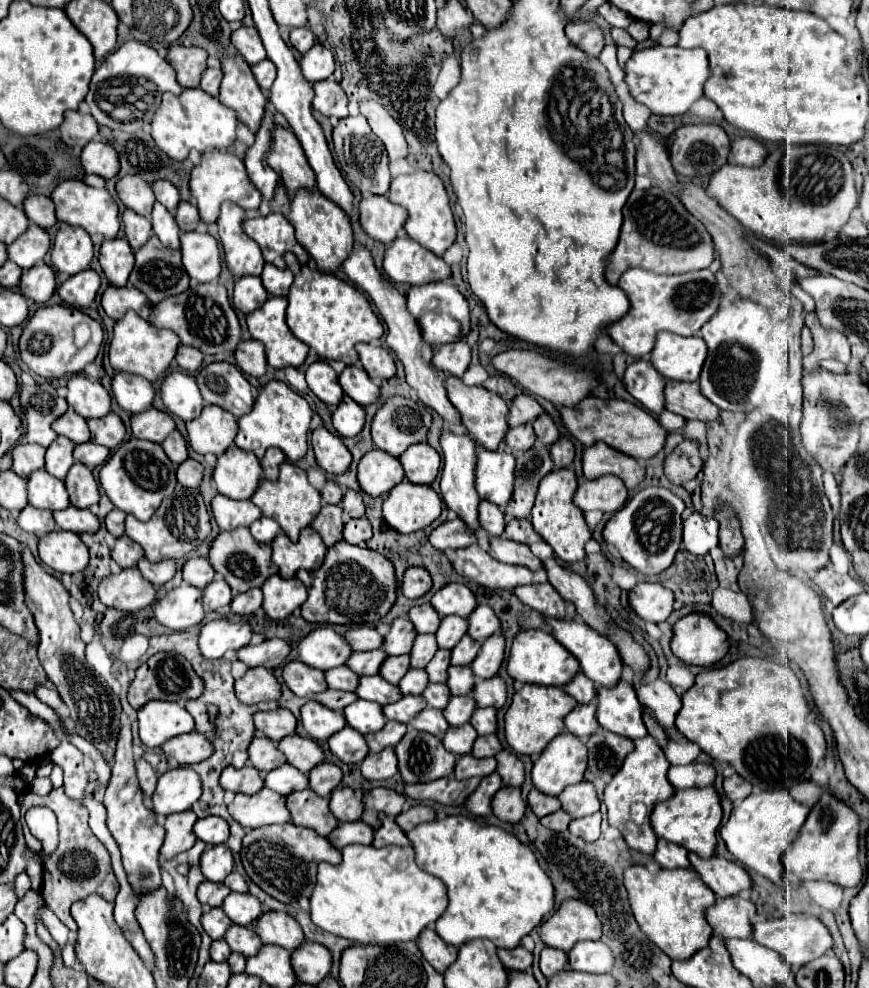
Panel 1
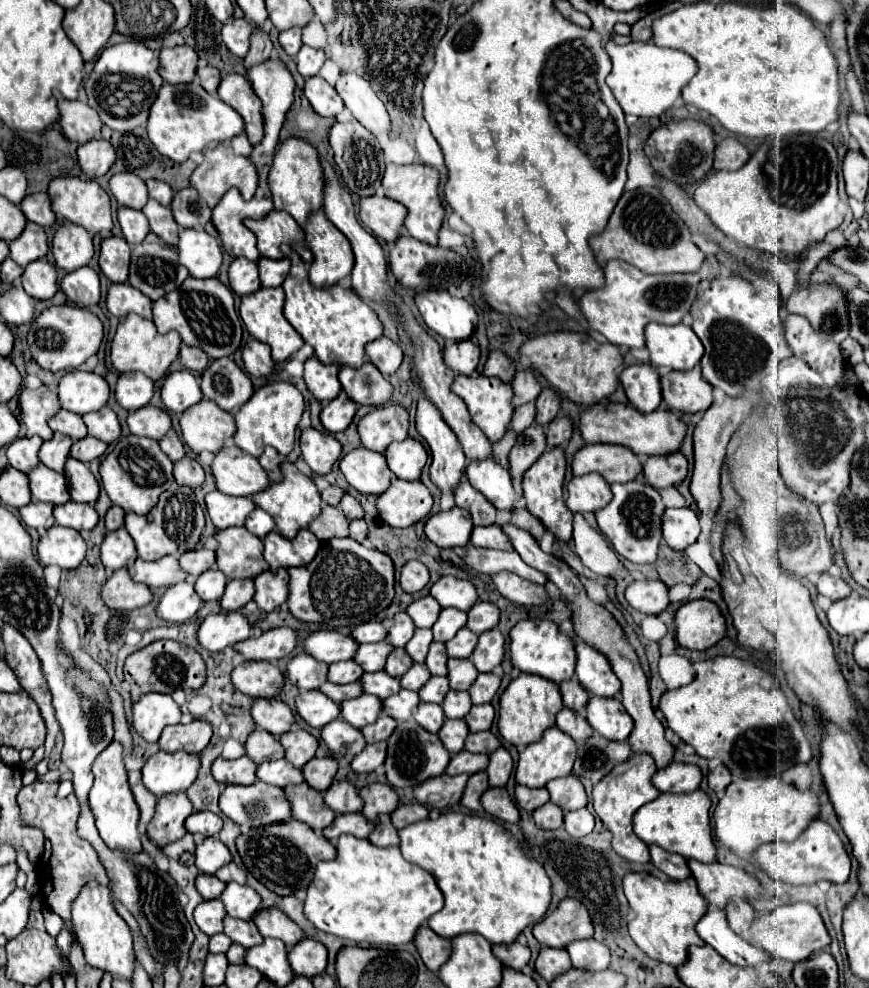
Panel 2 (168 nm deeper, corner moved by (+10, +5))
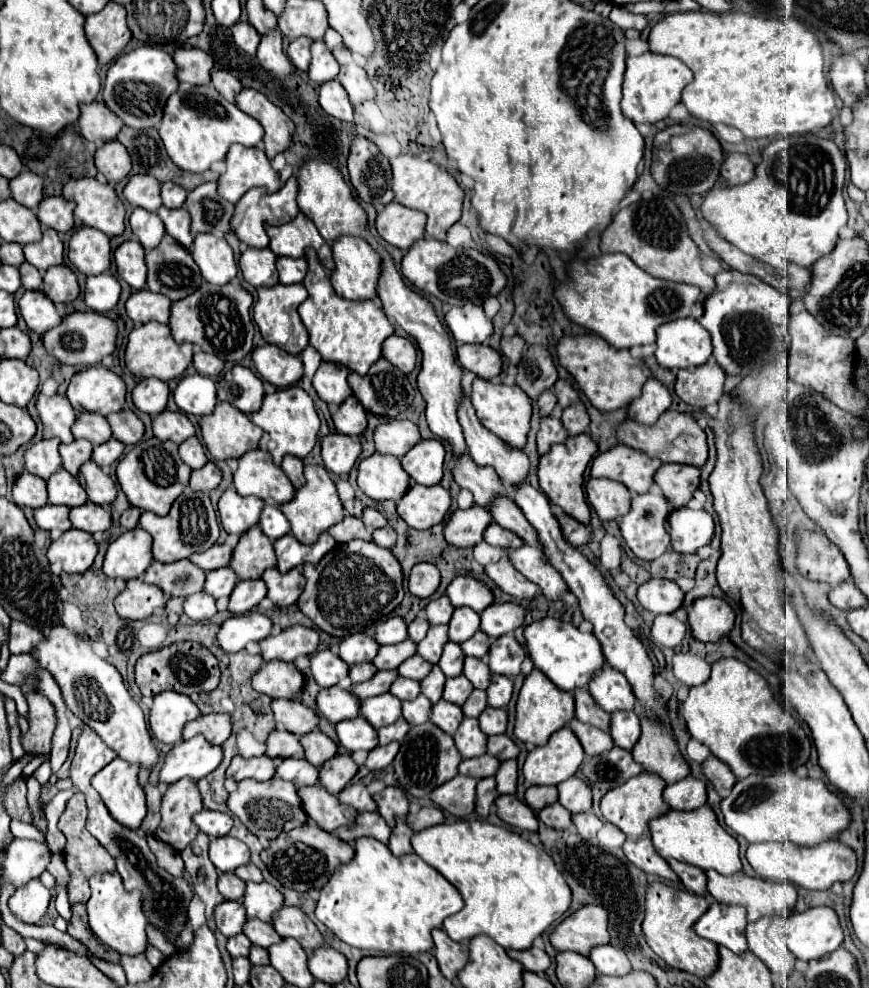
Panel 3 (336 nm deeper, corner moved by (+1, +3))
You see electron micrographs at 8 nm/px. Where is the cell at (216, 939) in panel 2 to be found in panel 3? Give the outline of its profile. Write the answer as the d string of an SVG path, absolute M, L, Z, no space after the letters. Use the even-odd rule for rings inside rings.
M239 933L227 941L227 951L231 953L231 957L241 957L241 955L247 957L249 947L251 947L251 941L243 933Z

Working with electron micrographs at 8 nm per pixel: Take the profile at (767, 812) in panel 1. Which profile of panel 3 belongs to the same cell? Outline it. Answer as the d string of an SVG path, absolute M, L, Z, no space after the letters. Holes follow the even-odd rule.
M793 771L741 779L721 801L721 811L727 827L745 837L749 843L791 841L795 845L811 847L839 837L839 833L851 823L851 811L839 795L829 791L821 779L801 779Z

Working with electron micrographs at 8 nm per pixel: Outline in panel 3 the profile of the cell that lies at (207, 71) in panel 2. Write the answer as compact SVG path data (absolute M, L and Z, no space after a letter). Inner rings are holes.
M213 71L211 73L211 83L229 101L235 101L237 93L243 89L241 81L235 75L231 75L229 71Z

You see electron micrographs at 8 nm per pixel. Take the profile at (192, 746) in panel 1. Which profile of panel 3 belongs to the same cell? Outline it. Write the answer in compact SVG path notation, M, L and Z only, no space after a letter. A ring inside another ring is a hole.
M211 713L211 715L199 715L197 719L189 721L183 729L183 739L195 737L203 733L209 743L221 745L231 735L231 717L225 713Z

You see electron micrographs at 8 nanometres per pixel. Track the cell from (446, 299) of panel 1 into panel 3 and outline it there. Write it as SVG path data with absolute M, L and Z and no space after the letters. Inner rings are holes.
M471 303L465 307L451 307L445 313L445 323L457 343L483 343L493 333L491 319L485 317L483 307Z

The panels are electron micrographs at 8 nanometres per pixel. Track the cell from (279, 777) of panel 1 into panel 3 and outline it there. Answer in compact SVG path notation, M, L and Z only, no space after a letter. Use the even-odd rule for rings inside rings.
M283 759L277 767L277 777L295 783L295 787L315 785L319 781L319 769L307 759Z

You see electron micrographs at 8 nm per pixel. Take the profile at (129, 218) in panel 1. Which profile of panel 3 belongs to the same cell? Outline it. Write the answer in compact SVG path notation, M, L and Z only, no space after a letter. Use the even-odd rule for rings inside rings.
M145 209L133 211L131 229L133 229L133 235L139 239L139 243L145 247L145 251L151 251L153 247L157 247L157 243L165 235L165 227L163 227L159 215L145 211Z

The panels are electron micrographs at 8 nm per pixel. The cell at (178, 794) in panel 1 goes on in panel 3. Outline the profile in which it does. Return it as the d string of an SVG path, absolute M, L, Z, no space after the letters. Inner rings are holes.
M203 735L177 743L165 757L165 765L161 769L159 779L167 785L191 777L195 781L203 779L223 761L223 749L219 745L211 745Z

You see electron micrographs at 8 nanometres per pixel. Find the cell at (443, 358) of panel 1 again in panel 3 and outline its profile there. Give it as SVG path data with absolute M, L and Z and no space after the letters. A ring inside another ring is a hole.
M461 345L457 359L463 369L473 371L481 379L493 379L503 369L501 353L489 345Z

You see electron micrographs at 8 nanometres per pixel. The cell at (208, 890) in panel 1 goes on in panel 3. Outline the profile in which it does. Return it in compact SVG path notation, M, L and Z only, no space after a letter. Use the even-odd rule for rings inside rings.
M221 873L219 875L219 893L225 899L243 899L245 895L245 881L241 881L235 873Z

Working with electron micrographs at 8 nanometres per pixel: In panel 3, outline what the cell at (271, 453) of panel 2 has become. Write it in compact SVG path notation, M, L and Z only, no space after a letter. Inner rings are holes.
M287 455L281 463L281 469L285 471L285 475L289 477L289 481L293 483L295 489L303 487L305 485L305 477L303 477L303 461L299 457L293 457L293 455Z

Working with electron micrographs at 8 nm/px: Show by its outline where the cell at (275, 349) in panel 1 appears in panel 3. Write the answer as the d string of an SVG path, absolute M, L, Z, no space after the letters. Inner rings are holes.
M277 283L275 287L259 287L257 293L259 293L259 299L257 299L257 305L253 307L253 321L259 325L263 339L271 345L285 349L287 353L293 353L293 355L301 353L309 345L309 335L297 313L297 307L307 299L307 289L303 287L303 283L297 283L297 285Z

